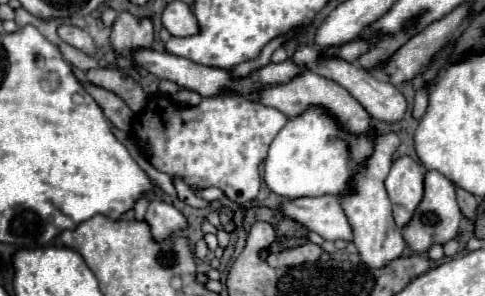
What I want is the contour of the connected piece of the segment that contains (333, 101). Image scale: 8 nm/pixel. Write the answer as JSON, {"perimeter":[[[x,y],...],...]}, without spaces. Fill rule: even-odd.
{"perimeter":[[[310,70],[300,72],[298,76],[294,76],[292,80],[284,82],[284,84],[274,84],[274,86],[262,86],[260,88],[260,102],[264,106],[272,106],[282,110],[288,118],[294,118],[298,114],[302,114],[302,110],[306,110],[306,106],[310,104],[318,104],[324,106],[326,110],[330,110],[330,114],[334,114],[334,118],[338,118],[338,122],[342,122],[352,134],[366,134],[366,130],[372,128],[372,118],[370,114],[362,108],[362,104],[358,100],[354,100],[350,96],[348,90],[344,90],[342,86],[338,86],[334,80],[322,78],[320,74],[314,74]]]}

